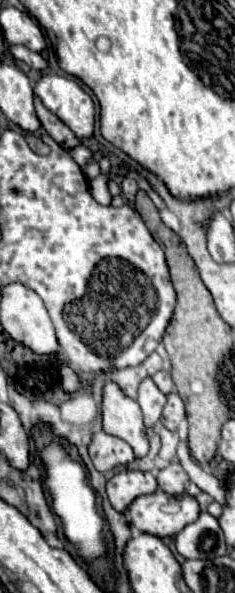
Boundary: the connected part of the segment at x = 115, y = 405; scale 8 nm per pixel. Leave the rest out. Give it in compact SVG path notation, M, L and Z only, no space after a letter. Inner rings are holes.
M113 382L105 386L103 394L103 430L125 440L133 448L135 458L147 456L149 440L141 408Z

